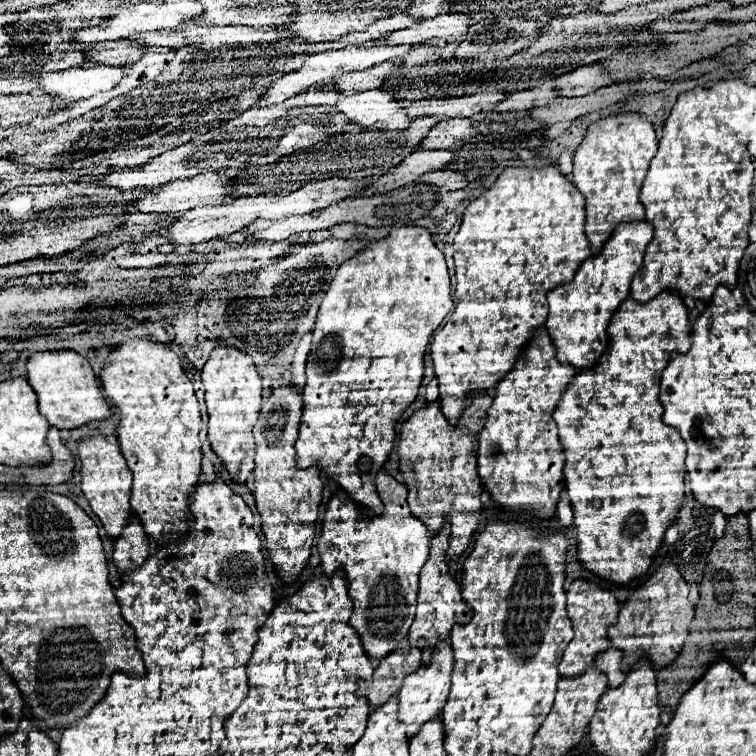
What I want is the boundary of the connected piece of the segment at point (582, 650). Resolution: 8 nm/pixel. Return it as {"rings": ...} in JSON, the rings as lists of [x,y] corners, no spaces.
{"rings":[[[575,579],[567,589],[567,617],[573,621],[575,637],[569,641],[563,659],[559,663],[559,675],[571,677],[583,673],[587,667],[591,667],[597,653],[605,651],[609,647],[607,627],[617,623],[619,615],[619,601],[615,599],[613,591],[607,587],[597,585],[595,581],[587,579]]]}

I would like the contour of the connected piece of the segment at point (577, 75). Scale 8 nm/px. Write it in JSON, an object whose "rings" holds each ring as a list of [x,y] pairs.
{"rings":[[[587,65],[563,74],[555,79],[559,97],[580,97],[595,91],[597,87],[613,83],[611,77],[603,75],[599,65]]]}

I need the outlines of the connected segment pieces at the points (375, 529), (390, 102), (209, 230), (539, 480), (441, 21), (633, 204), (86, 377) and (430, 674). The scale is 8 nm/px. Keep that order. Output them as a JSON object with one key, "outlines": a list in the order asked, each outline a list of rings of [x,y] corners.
{"outlines":[[[[381,469],[377,485],[385,511],[375,517],[366,515],[363,507],[355,505],[345,491],[337,489],[333,493],[331,501],[325,505],[317,549],[327,575],[337,571],[337,567],[345,569],[349,579],[349,597],[353,601],[349,625],[361,635],[367,655],[381,659],[403,647],[403,639],[413,623],[417,577],[429,557],[429,529],[419,517],[413,517],[407,505],[407,487],[403,483]]],[[[379,89],[341,97],[335,103],[335,109],[347,115],[351,123],[361,127],[375,127],[379,131],[405,129],[409,125],[409,117],[401,111],[403,105]]],[[[329,177],[321,181],[307,183],[303,189],[297,189],[289,195],[259,195],[259,197],[237,197],[233,203],[221,203],[221,205],[205,205],[205,207],[193,207],[193,211],[185,211],[185,217],[179,217],[171,227],[161,229],[161,235],[175,241],[175,243],[201,243],[215,239],[223,233],[237,233],[245,225],[249,225],[255,219],[283,219],[289,215],[303,215],[315,209],[323,209],[331,203],[337,203],[345,197],[351,197],[359,189],[363,189],[367,181],[347,181],[341,177]]],[[[539,327],[531,341],[523,347],[519,359],[515,361],[515,367],[495,385],[493,405],[487,409],[487,423],[483,431],[479,433],[479,451],[477,451],[477,463],[479,463],[479,475],[483,479],[485,489],[491,493],[493,501],[509,511],[529,511],[543,519],[549,519],[555,515],[559,493],[565,487],[563,483],[563,453],[557,425],[553,423],[553,409],[565,389],[565,385],[571,381],[571,377],[577,373],[577,369],[569,363],[561,363],[557,359],[557,349],[553,347],[551,335],[547,327]]],[[[449,13],[449,15],[437,15],[431,19],[423,19],[419,23],[415,23],[413,27],[407,29],[399,29],[399,31],[391,31],[387,37],[377,39],[377,43],[391,43],[391,45],[415,45],[415,43],[423,43],[425,39],[431,37],[443,37],[449,39],[453,37],[457,43],[461,43],[467,35],[467,27],[473,21],[465,15],[457,15],[457,13]]],[[[619,109],[613,115],[597,119],[589,125],[581,145],[573,157],[573,183],[587,199],[587,223],[585,235],[591,251],[595,253],[609,239],[613,229],[623,219],[635,221],[645,217],[645,207],[639,201],[639,191],[649,167],[649,161],[657,153],[657,135],[649,117],[641,111]]],[[[73,349],[31,353],[27,359],[27,381],[37,393],[41,415],[53,427],[73,429],[91,421],[111,417],[109,405],[99,391],[99,385],[95,381],[95,373],[89,361]]],[[[445,639],[445,643],[439,643],[433,649],[433,657],[431,657],[429,665],[419,665],[413,673],[409,673],[405,677],[405,683],[403,683],[401,691],[399,691],[399,719],[405,723],[409,737],[413,737],[425,721],[441,715],[441,709],[443,709],[443,705],[447,701],[449,687],[451,687],[453,663],[455,663],[453,647]]]]}

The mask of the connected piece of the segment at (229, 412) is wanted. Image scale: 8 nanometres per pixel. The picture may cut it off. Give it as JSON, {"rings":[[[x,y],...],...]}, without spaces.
{"rings":[[[219,345],[211,351],[205,367],[201,369],[201,383],[205,387],[205,403],[209,413],[209,443],[225,463],[231,477],[235,481],[247,481],[249,473],[255,469],[253,425],[261,409],[263,391],[257,367],[245,351],[231,345]]]}

